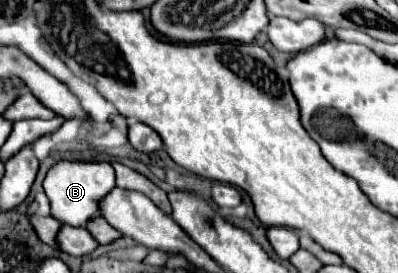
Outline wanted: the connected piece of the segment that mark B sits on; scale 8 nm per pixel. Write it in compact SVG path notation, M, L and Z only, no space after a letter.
M59 161L43 181L43 189L51 201L51 215L63 225L83 227L101 215L101 199L115 189L115 171L109 163L71 163Z

